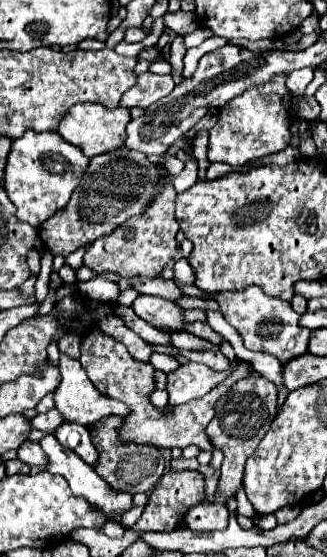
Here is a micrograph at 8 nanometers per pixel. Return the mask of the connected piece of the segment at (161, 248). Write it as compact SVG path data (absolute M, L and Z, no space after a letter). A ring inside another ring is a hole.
M158 162L158 170L162 172L164 186L160 192L148 202L146 210L140 216L134 216L126 220L122 226L118 226L112 234L102 236L94 240L84 254L84 264L96 272L112 270L118 272L122 278L132 278L132 286L140 294L152 294L152 296L162 296L166 300L178 300L182 298L182 290L176 286L176 282L166 282L166 280L142 280L142 278L156 278L162 270L162 265L166 265L169 259L173 259L178 243L176 234L178 222L174 218L174 200L176 200L176 190L172 186L172 176L166 170L164 162ZM138 276L138 278L136 278Z

